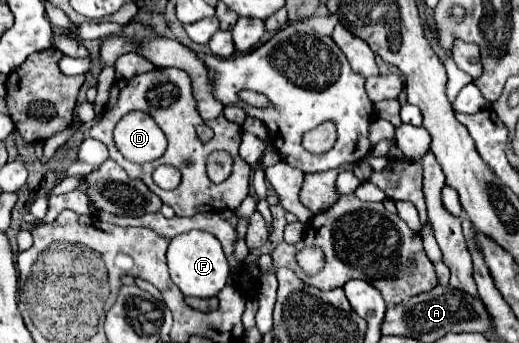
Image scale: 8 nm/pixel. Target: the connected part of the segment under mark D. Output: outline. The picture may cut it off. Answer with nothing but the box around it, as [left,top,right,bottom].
[114,111,166,163]

